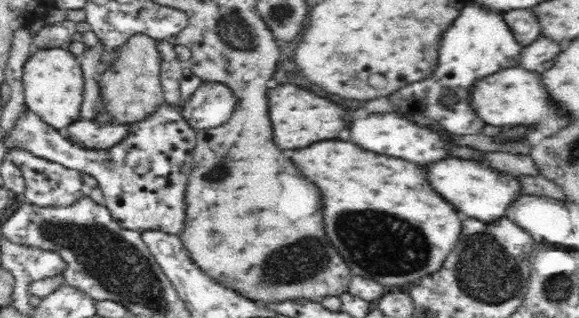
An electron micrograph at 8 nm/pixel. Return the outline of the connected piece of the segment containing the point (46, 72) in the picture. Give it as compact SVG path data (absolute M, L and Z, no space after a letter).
M66 46L34 47L22 68L21 80L28 109L55 129L68 127L78 121L78 108L82 102L85 85L84 70L78 57L68 51Z

